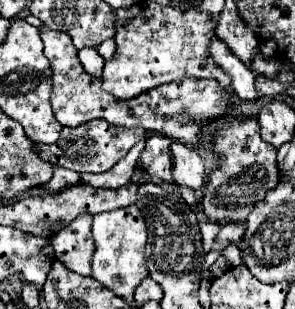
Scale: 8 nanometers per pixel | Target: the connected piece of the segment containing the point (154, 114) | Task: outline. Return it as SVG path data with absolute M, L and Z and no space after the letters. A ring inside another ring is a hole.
M41 28L41 38L45 42L45 56L53 68L53 94L51 106L55 118L61 126L79 126L93 118L103 118L113 126L141 126L149 132L163 132L165 136L179 140L185 146L199 148L201 142L201 128L217 118L239 116L241 112L235 108L231 96L233 90L225 90L219 86L217 80L209 78L181 78L169 84L161 84L143 92L141 96L121 104L121 100L113 100L101 88L101 78L89 76L77 58L77 50L71 42L71 36L65 32L55 32L49 28Z

